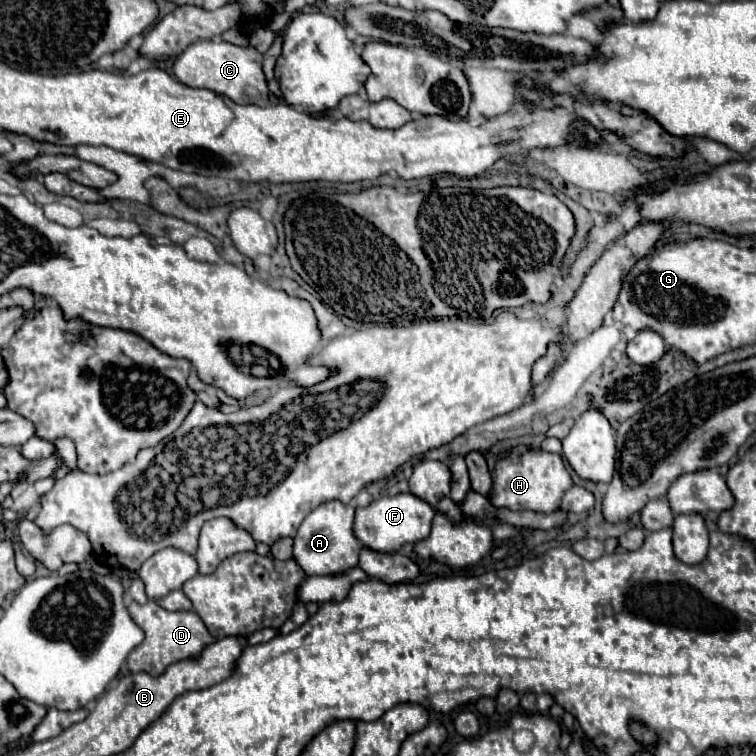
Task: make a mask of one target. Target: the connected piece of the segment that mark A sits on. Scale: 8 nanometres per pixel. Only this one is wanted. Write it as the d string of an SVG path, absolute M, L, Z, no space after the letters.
M335 500L321 504L301 522L295 536L293 558L307 576L327 576L357 566L361 544L353 534L353 514L355 510L351 506Z

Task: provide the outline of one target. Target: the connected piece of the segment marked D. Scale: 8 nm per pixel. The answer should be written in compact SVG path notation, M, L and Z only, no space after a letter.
M149 600L147 604L131 602L129 614L135 620L135 624L145 632L145 640L127 656L127 666L131 672L147 672L151 676L159 676L167 670L167 666L175 662L181 662L187 658L199 658L203 648L217 640L209 634L203 620L193 610L169 612L169 610L163 610L163 606L159 606L157 602Z

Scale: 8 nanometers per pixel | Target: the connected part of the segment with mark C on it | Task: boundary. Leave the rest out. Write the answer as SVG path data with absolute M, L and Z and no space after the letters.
M197 40L187 50L183 50L173 62L173 76L193 88L207 88L217 94L231 98L233 102L255 102L269 104L269 88L263 74L263 56L253 48L235 46L229 42L213 42L213 40Z

